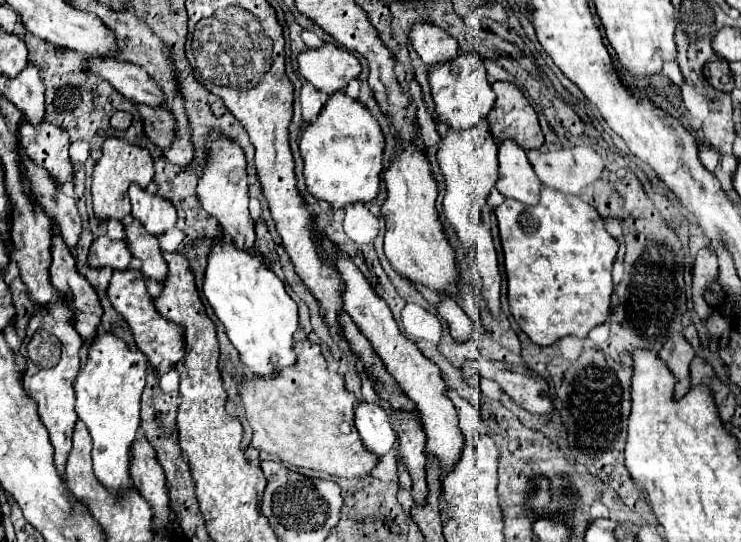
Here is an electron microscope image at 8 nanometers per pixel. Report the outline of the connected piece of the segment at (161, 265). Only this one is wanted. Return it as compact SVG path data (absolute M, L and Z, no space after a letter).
M130 220L126 224L126 238L128 238L128 250L132 252L132 256L142 262L142 274L162 284L166 280L168 266L160 252L158 238L148 234L144 226L140 226L140 222L136 220Z

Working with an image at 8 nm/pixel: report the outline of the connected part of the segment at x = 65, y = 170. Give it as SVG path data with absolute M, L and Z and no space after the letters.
M22 122L20 142L32 162L48 170L48 174L58 186L64 186L74 180L74 168L68 158L70 140L62 128L46 122L42 122L40 128L32 128L30 124Z

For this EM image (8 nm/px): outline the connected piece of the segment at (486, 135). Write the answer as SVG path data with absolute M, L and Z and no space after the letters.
M480 120L478 126L472 126L470 130L450 130L446 136L442 136L440 150L438 150L438 164L444 174L446 194L442 200L444 218L446 222L456 230L458 242L466 252L466 258L472 260L476 252L476 244L472 238L472 224L476 220L482 220L482 208L486 206L488 192L496 186L498 178L498 146L488 130L488 120Z

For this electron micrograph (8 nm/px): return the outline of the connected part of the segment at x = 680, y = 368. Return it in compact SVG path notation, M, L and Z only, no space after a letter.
M674 334L674 336L662 346L662 350L660 350L658 356L664 360L664 364L670 368L670 372L672 372L674 378L676 378L674 396L676 396L676 398L682 398L682 396L690 390L690 388L688 388L688 384L690 384L690 380L688 380L688 376L690 376L688 366L690 366L692 358L694 358L692 346L690 346L680 334Z

